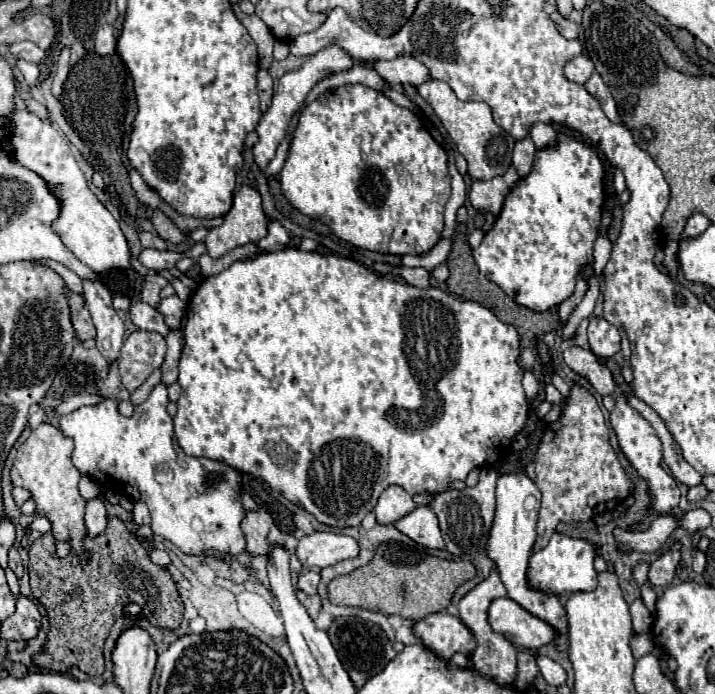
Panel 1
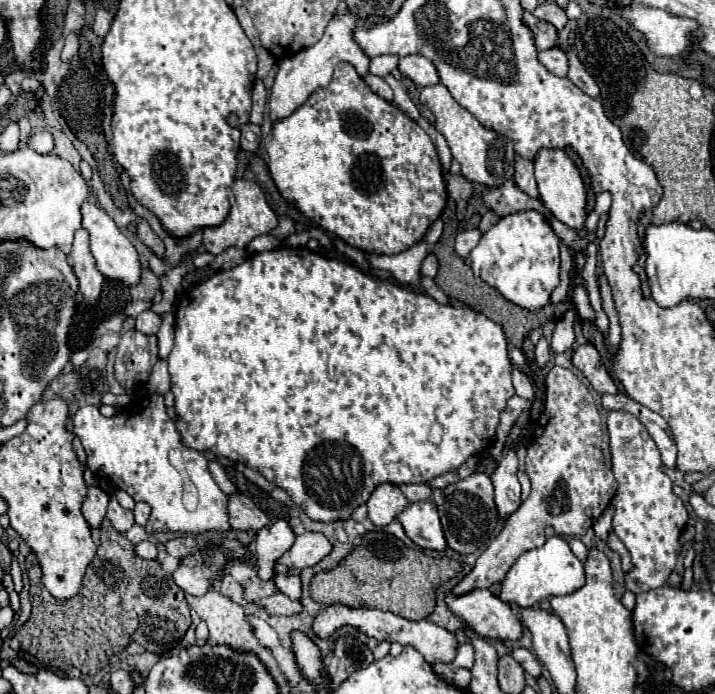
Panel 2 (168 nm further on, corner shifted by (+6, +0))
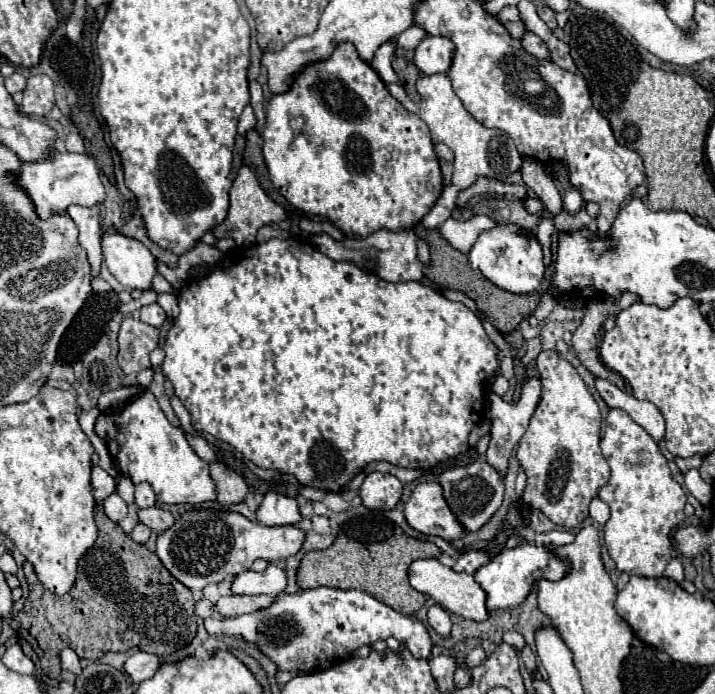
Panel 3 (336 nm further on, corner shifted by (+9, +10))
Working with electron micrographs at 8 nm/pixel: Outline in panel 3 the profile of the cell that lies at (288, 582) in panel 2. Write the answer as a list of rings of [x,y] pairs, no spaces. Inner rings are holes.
[[[269,563],[269,567],[263,573],[255,571],[239,573],[235,583],[231,585],[233,593],[237,595],[261,595],[261,593],[281,595],[285,587],[287,587],[287,573],[273,563]]]

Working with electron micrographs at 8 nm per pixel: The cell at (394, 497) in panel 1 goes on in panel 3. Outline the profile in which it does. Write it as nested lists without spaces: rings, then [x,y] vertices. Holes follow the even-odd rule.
[[[375,471],[375,473],[367,475],[367,479],[363,481],[363,485],[359,489],[359,495],[367,509],[387,511],[399,503],[401,495],[403,495],[403,485],[397,477]]]

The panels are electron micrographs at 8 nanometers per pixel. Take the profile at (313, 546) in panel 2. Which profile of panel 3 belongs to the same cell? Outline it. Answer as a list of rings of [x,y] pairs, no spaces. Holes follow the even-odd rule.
[[[197,509],[183,513],[171,529],[157,537],[157,557],[169,573],[191,591],[201,591],[209,583],[223,581],[225,575],[239,575],[251,567],[255,559],[277,561],[301,551],[305,531],[299,527],[263,527],[251,523],[239,513],[223,509]]]

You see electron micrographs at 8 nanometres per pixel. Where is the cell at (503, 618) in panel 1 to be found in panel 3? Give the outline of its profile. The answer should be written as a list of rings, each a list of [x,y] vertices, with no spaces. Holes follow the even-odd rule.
[[[419,559],[419,561],[413,561],[409,567],[409,581],[411,581],[413,589],[433,597],[437,601],[437,605],[441,605],[443,609],[447,609],[463,619],[471,619],[471,621],[489,619],[489,611],[485,605],[487,593],[481,589],[481,585],[469,573],[455,573],[453,569],[445,567],[439,559]]]

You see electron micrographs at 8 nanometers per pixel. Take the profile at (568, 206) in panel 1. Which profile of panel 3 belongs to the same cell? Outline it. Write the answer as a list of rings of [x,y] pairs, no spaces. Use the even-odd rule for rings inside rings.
[[[497,223],[493,229],[483,231],[469,251],[469,263],[497,287],[521,295],[537,291],[545,273],[543,249],[539,239],[515,223]]]

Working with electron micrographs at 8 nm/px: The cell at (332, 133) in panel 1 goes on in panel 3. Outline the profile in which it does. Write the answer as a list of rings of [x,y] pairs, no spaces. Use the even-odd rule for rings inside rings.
[[[351,43],[337,45],[327,61],[305,67],[287,93],[271,97],[263,129],[263,155],[273,185],[291,205],[329,219],[351,239],[367,237],[379,229],[413,229],[443,191],[439,159],[427,123],[389,95],[381,77],[359,59]]]

